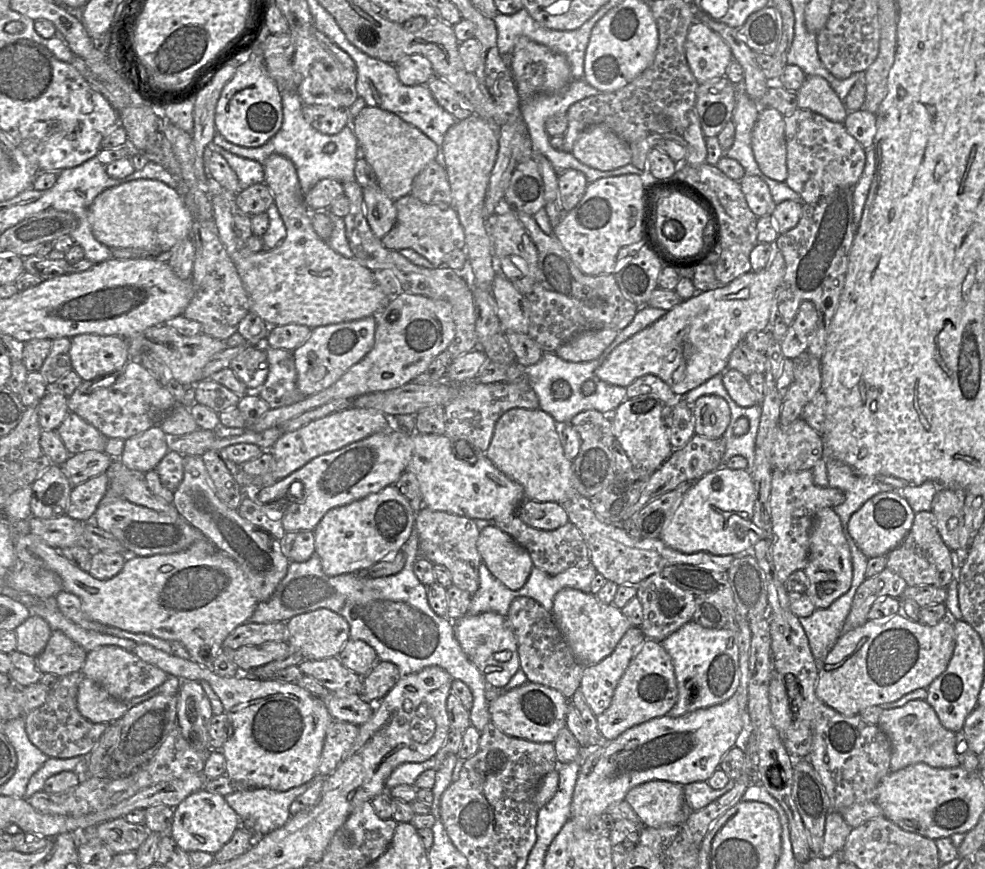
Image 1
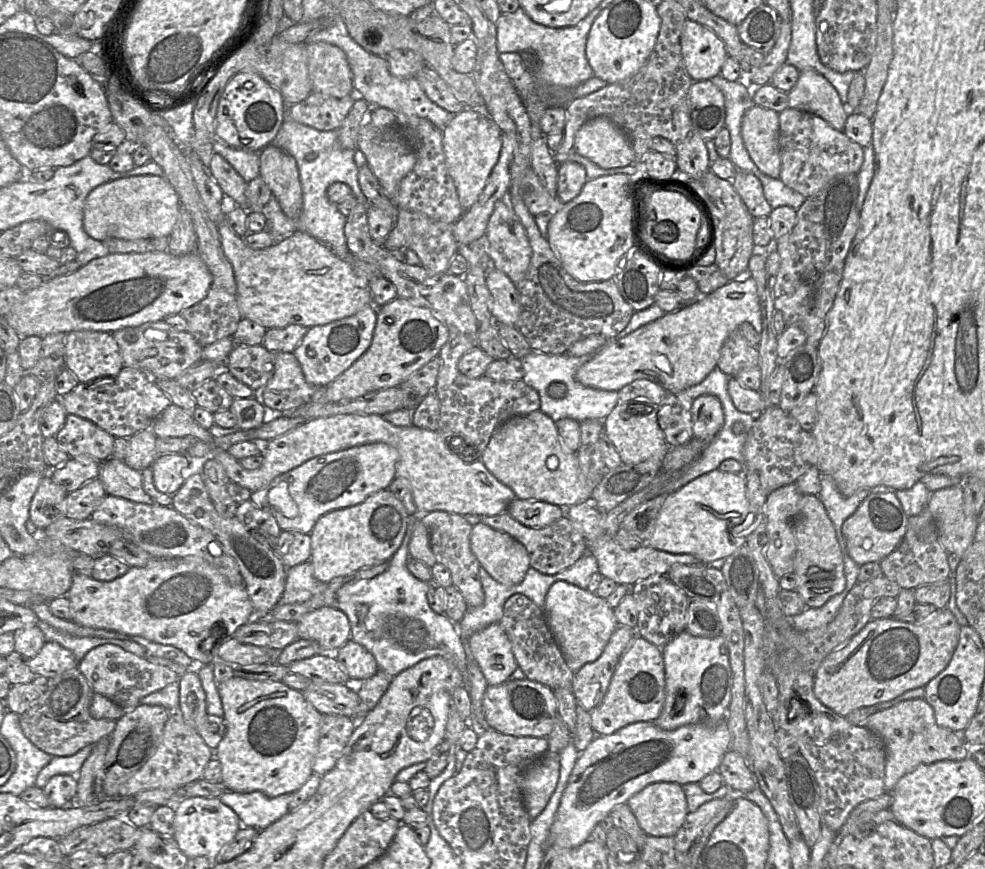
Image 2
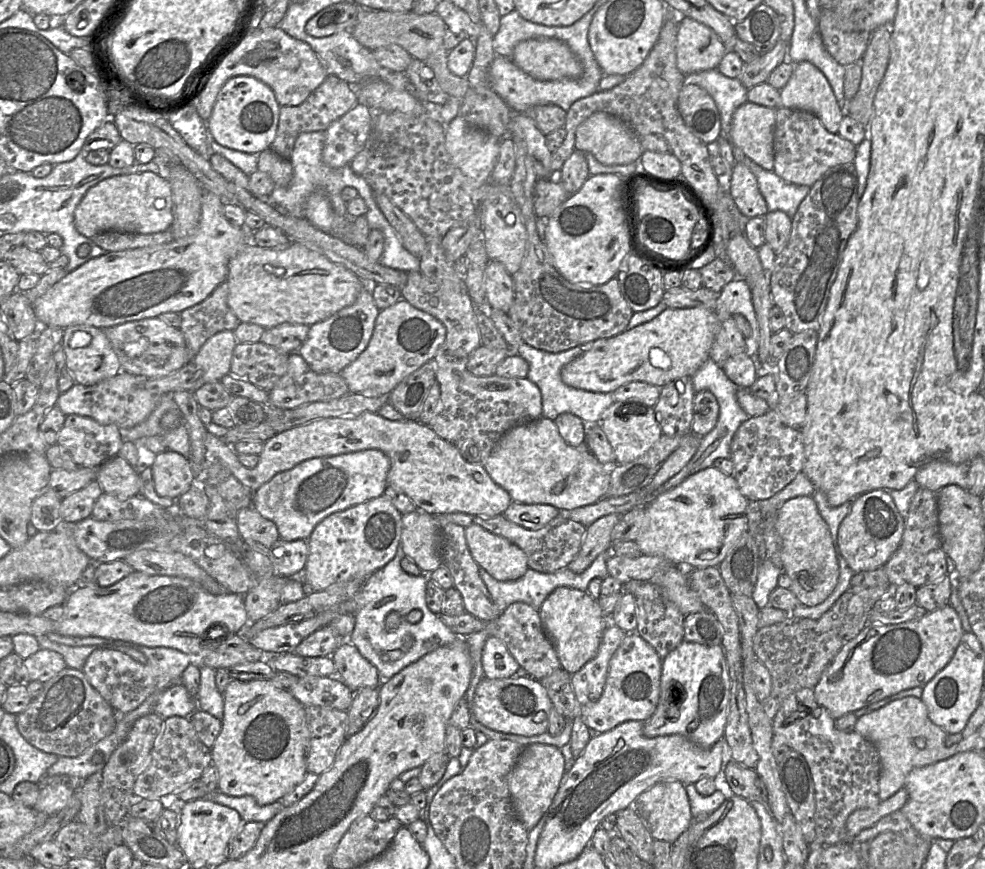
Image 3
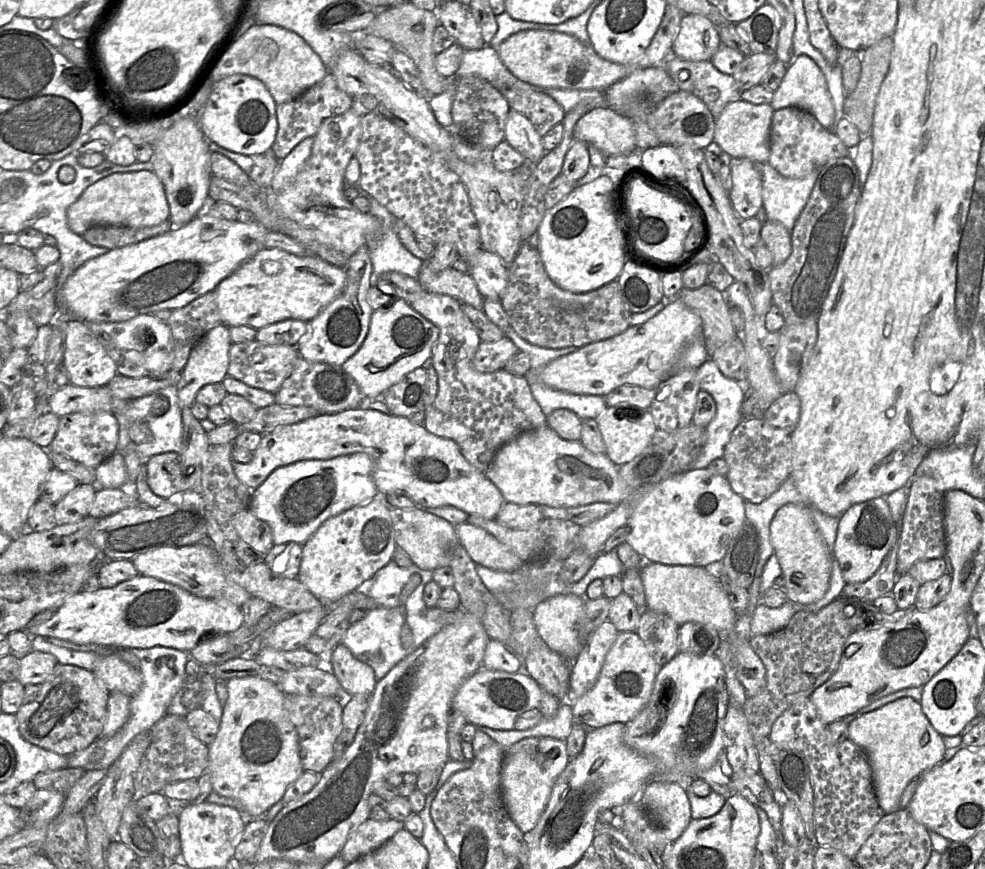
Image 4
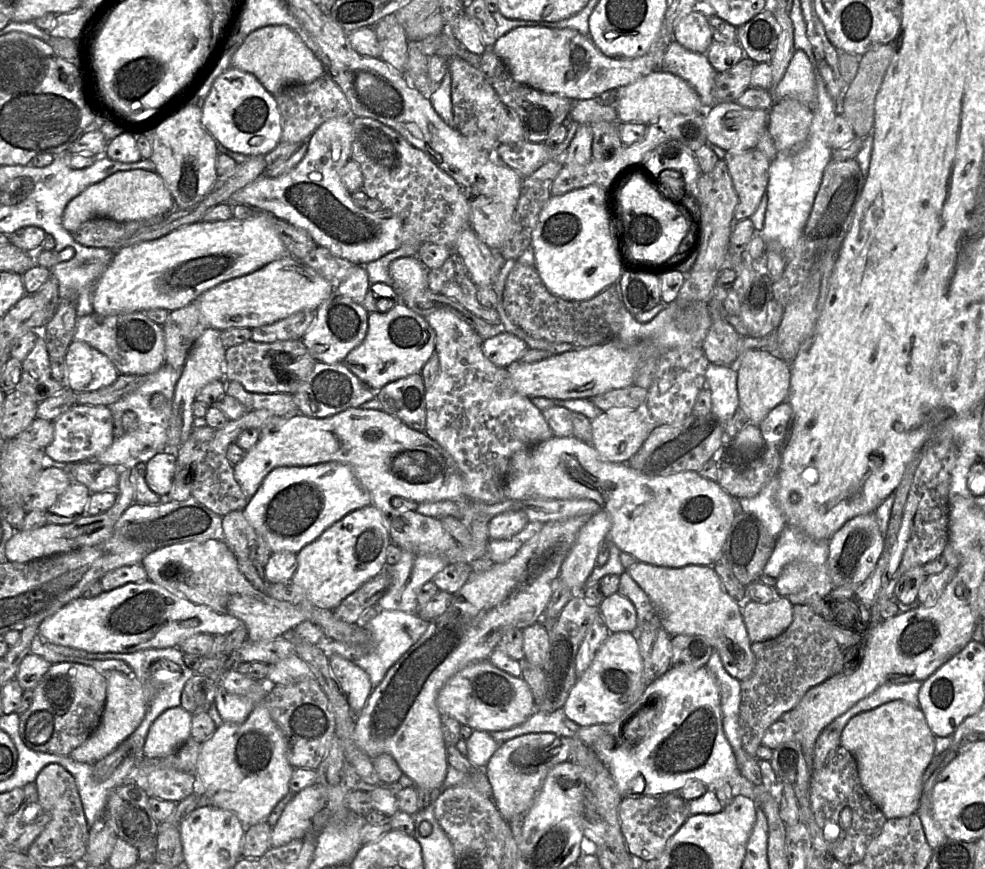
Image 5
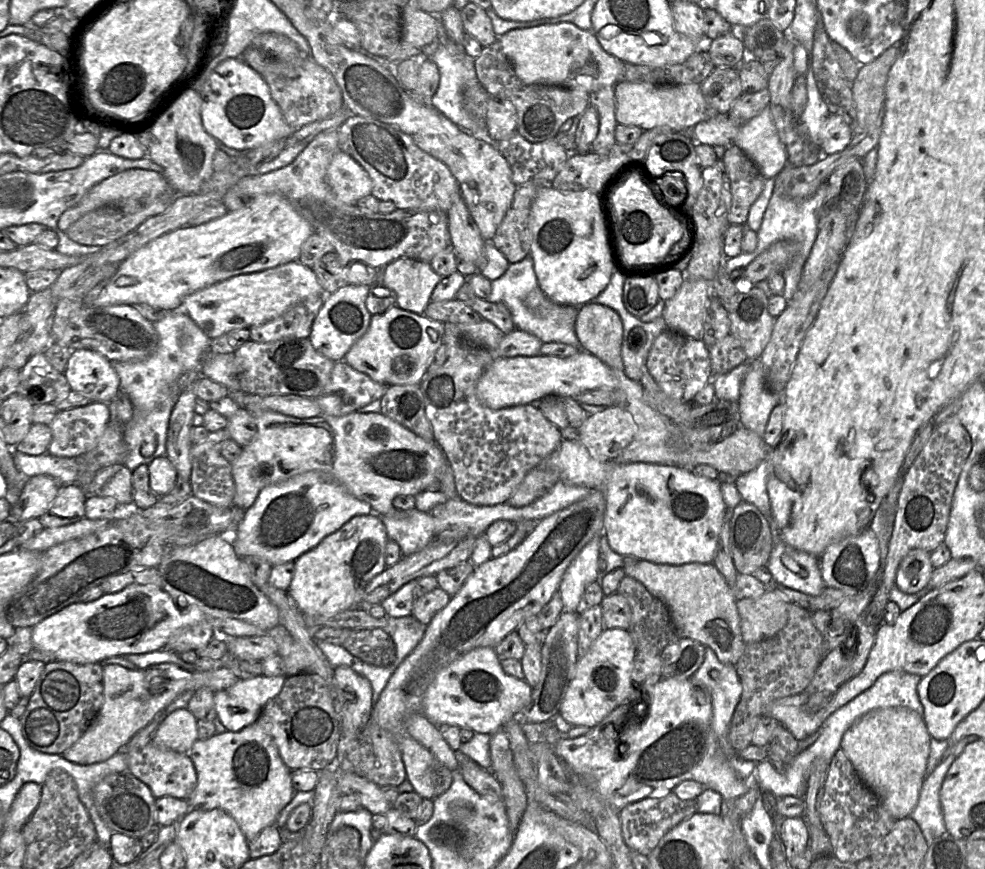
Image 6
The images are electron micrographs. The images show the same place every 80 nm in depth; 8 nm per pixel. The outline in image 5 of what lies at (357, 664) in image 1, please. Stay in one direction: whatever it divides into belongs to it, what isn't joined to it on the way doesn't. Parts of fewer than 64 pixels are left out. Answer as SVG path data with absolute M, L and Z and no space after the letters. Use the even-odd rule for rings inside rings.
M329 655L330 669L347 697L347 703L354 714L365 707L373 686L369 675L352 661L338 655Z

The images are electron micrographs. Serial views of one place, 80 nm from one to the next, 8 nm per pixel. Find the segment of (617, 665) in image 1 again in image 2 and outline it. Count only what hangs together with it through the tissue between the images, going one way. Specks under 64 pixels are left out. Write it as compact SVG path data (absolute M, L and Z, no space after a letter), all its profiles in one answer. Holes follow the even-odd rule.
M618 626L600 657L574 673L571 690L577 705L590 712L601 704L622 654L636 636L634 628Z

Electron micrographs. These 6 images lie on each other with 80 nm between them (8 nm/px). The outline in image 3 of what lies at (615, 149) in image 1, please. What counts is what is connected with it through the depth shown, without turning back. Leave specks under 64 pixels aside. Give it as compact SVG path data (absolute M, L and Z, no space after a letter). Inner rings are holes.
M595 112L576 129L575 150L591 153L604 165L639 163L643 153L640 137L624 121L605 112Z

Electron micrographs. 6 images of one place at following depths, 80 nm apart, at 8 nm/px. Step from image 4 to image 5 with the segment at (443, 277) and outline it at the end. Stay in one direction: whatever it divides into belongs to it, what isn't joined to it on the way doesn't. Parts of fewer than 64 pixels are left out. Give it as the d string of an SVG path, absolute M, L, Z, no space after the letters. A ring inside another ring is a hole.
M455 275L441 290L440 294L456 300L465 308L483 320L501 325L501 319L496 308L483 306L477 300L477 286L470 277Z

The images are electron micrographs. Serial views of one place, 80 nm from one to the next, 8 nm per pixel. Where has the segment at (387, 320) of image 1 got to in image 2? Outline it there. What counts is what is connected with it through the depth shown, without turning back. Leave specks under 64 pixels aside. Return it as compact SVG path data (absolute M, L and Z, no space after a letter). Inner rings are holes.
M396 297L377 308L377 321L368 349L336 380L318 387L310 403L329 403L354 399L399 386L414 372L439 355L448 339L447 327L428 308Z

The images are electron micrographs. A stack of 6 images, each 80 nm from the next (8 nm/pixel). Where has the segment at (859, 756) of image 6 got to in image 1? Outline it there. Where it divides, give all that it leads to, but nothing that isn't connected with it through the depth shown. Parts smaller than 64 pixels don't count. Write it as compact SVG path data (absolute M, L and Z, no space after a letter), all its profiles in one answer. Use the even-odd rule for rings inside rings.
M915 699L900 707L884 709L878 726L891 742L890 772L919 762L938 768L958 767L960 764L957 753L960 754L962 749L960 744L956 746L955 733L941 724L936 712L926 700Z

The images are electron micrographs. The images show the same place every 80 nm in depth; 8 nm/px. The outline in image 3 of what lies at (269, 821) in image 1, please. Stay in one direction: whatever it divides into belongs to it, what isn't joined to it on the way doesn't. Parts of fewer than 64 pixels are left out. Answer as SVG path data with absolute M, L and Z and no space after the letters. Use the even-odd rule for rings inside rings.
M219 790L208 797L218 804L236 810L240 814L243 823L266 823L283 808L281 801L262 806L252 796L229 796Z

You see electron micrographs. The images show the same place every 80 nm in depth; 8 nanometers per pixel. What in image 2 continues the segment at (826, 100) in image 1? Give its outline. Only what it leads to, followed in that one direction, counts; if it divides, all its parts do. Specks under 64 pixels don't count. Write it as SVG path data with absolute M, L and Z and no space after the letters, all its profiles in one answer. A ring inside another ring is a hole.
M803 70L796 85L788 92L789 107L813 113L838 131L843 131L848 115L848 108L843 104L837 91L830 82L815 70Z

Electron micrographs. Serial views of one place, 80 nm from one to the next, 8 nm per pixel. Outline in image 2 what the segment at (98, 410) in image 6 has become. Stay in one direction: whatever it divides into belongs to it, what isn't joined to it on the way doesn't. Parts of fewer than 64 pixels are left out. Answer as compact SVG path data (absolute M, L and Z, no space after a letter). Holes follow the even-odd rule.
M67 414L63 427L55 436L60 447L77 460L103 462L113 454L115 437L90 420Z

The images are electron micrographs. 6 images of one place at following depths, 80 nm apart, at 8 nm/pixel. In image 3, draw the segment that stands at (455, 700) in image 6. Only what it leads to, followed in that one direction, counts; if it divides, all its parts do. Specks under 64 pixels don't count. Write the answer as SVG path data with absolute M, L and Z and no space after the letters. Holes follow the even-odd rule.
M531 677L488 679L476 688L471 714L482 725L494 731L522 736L535 736L547 732L548 713L552 703L545 688Z

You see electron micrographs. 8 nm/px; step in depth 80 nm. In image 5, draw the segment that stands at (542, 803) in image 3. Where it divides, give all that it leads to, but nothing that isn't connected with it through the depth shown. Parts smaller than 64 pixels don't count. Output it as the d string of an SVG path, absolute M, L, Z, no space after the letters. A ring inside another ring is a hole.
M531 733L501 743L489 760L485 772L494 801L508 821L523 819L540 791L549 771L557 764L570 761L574 737L553 733Z

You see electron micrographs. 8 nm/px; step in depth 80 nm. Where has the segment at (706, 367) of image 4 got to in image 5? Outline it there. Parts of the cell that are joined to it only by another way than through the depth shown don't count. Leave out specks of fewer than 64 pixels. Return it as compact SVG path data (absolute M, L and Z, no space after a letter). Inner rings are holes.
M710 363L705 372L705 387L711 391L712 410L711 412L719 419L725 430L726 423L734 415L738 408L738 390L737 390L737 370L729 366L720 366Z

